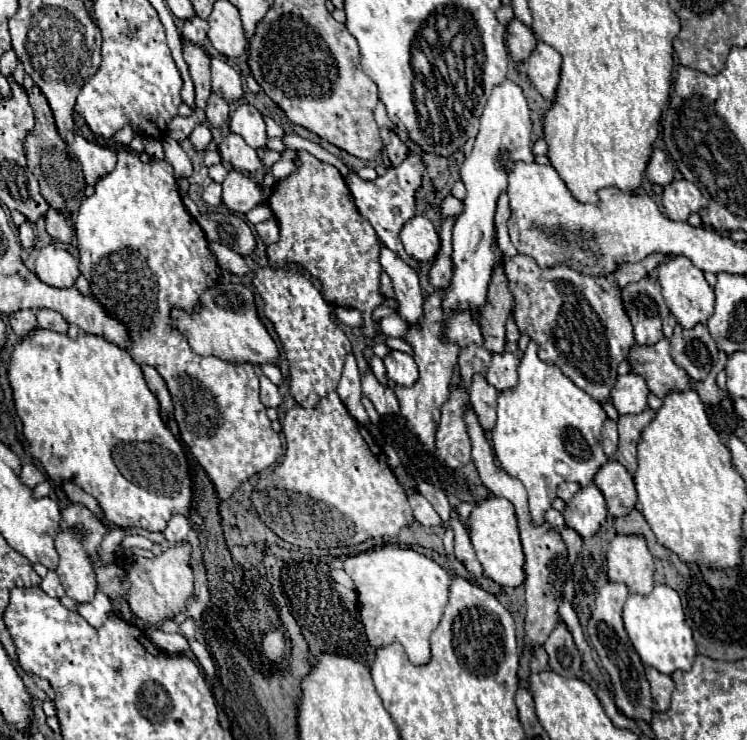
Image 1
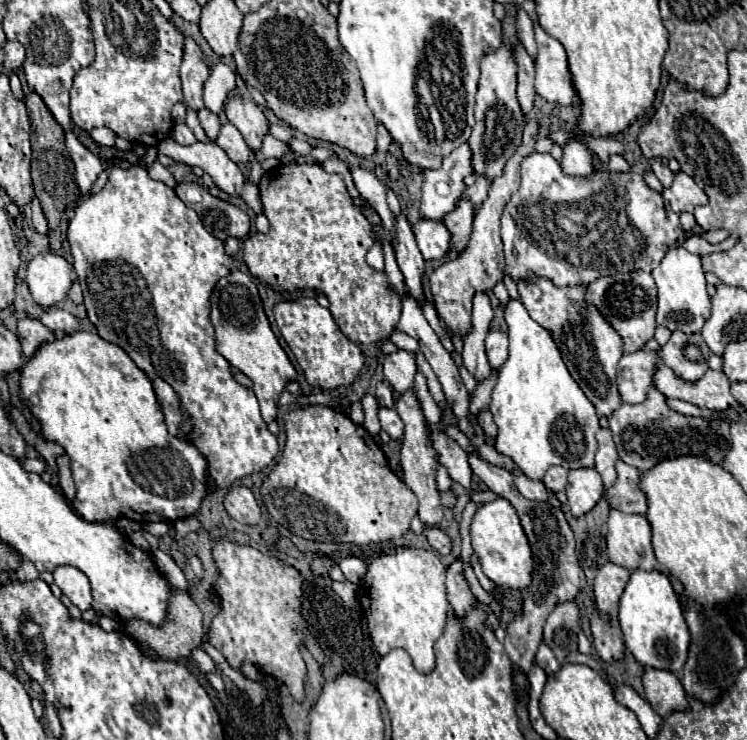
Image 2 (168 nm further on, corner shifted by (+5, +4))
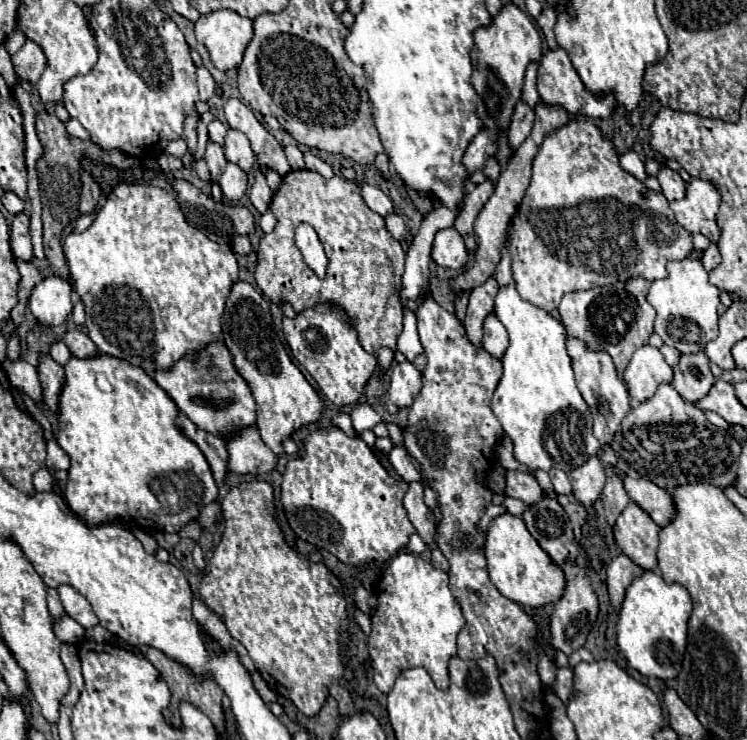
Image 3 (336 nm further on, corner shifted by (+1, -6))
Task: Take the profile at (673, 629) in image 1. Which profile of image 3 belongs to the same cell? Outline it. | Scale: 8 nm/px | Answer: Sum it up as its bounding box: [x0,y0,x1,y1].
[616,571,692,679]

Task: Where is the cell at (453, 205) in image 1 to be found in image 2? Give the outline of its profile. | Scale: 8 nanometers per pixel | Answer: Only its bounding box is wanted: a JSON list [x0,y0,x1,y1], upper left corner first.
[464,175,490,209]

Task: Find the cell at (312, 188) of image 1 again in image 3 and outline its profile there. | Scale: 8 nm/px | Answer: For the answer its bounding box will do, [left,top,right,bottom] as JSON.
[254,169,404,353]

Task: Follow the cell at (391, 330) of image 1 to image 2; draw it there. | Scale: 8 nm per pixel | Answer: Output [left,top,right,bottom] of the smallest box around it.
[390,331,422,353]

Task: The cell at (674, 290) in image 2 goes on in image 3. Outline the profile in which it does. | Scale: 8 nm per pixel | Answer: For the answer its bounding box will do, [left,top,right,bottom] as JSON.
[648,257,720,353]

